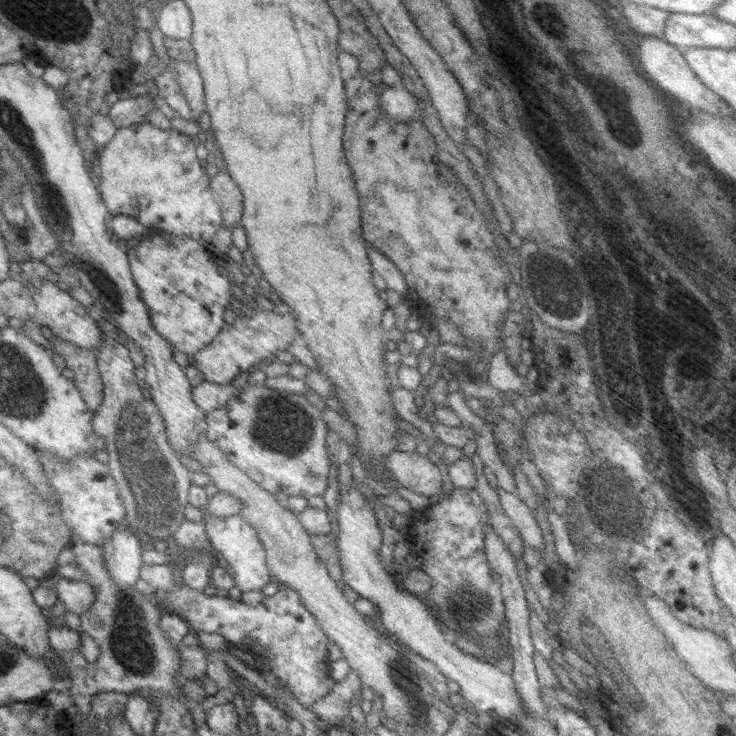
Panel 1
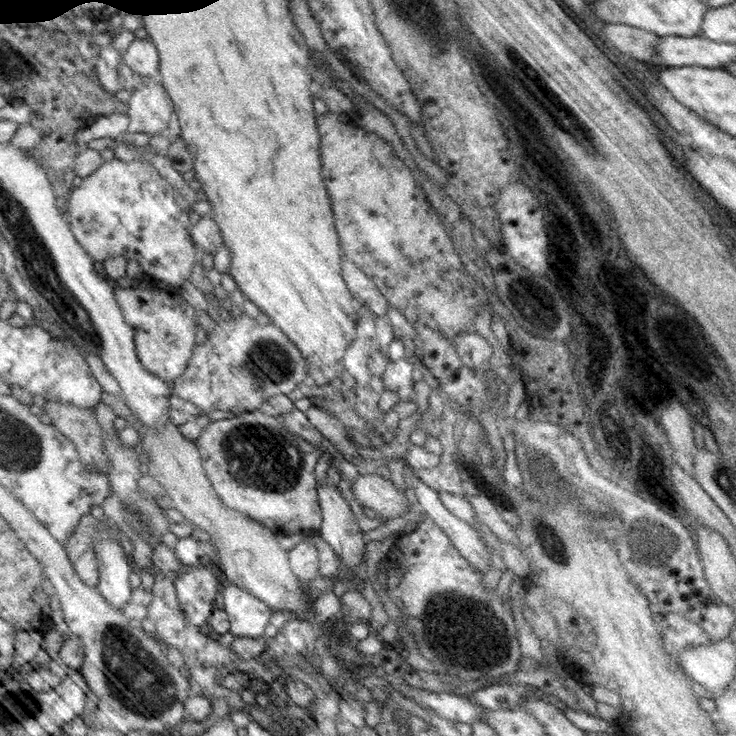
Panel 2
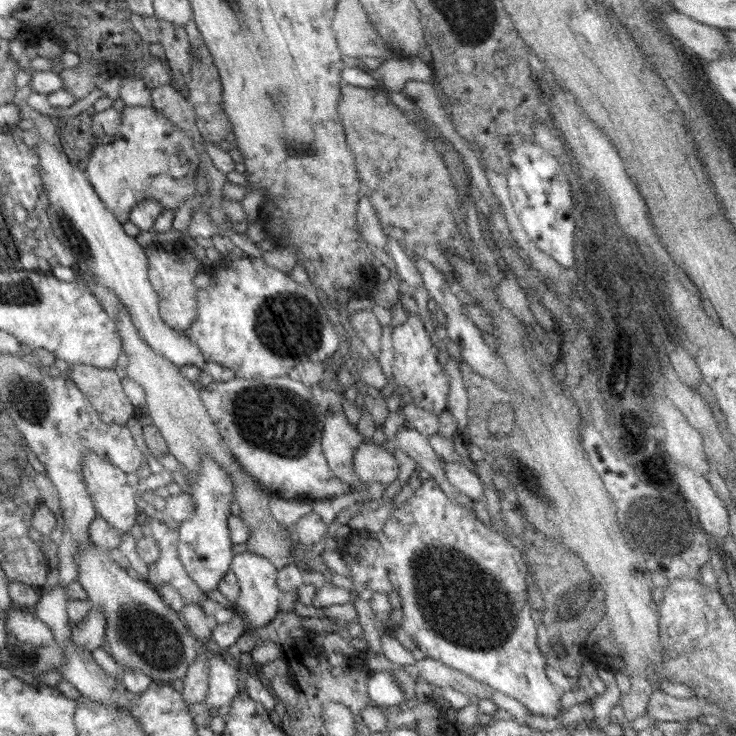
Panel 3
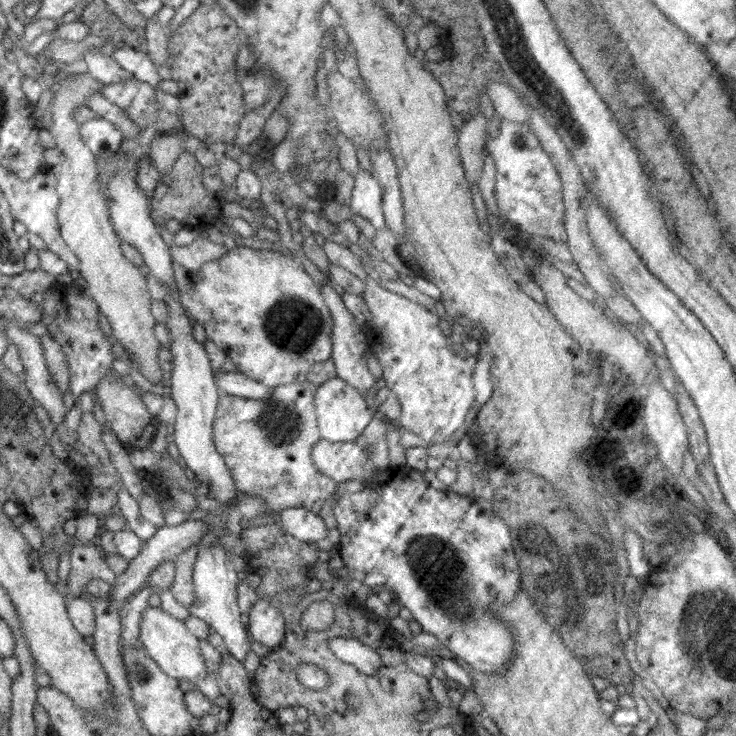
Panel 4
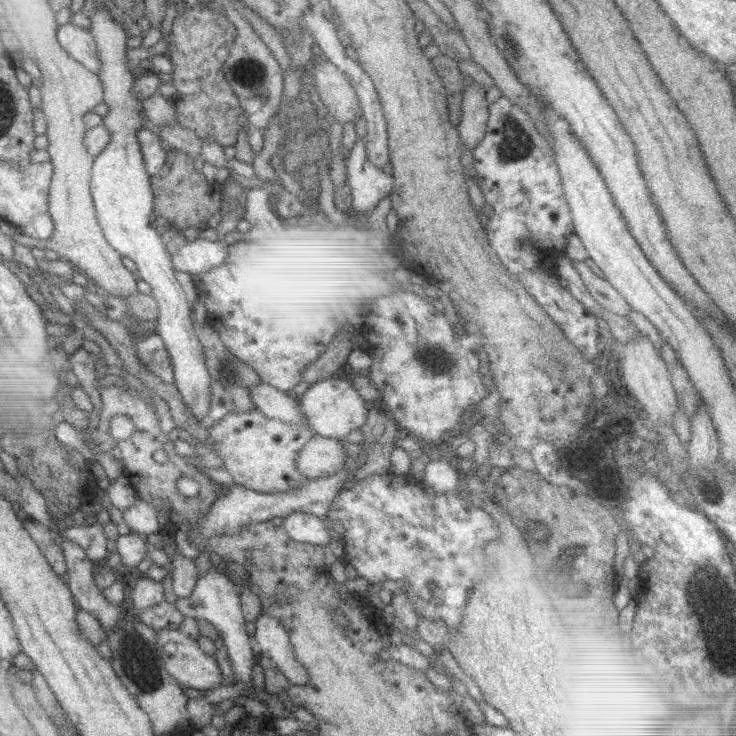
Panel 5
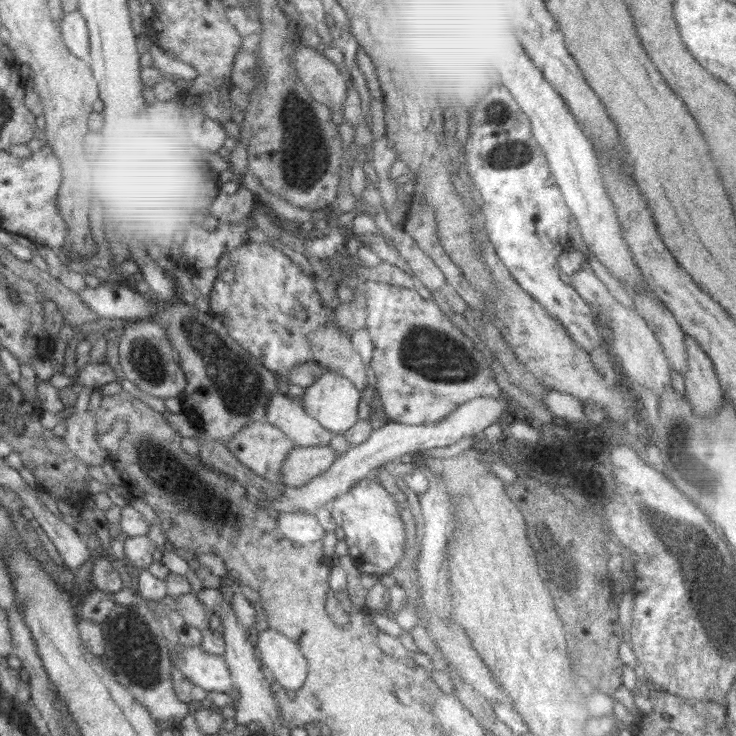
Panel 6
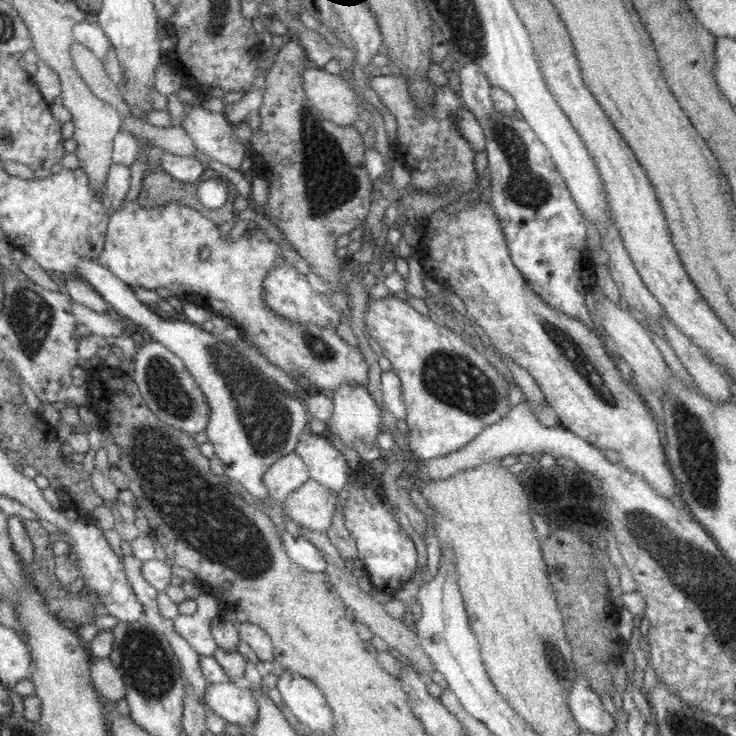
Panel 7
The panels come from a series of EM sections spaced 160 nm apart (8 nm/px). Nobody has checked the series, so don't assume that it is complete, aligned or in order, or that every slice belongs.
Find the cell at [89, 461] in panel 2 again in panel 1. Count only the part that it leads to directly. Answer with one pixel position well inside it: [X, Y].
[87, 381]

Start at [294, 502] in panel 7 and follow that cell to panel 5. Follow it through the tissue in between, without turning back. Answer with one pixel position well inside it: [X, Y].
[320, 458]

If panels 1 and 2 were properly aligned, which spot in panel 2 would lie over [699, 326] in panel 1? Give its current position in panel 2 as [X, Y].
[681, 341]

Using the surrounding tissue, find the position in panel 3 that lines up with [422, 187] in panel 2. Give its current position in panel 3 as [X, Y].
[448, 159]

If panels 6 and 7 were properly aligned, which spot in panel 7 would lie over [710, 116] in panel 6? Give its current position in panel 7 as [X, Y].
[733, 152]

